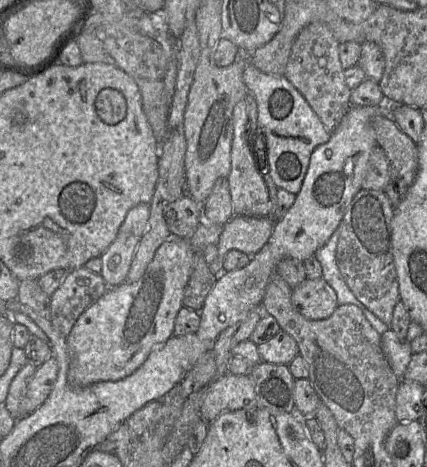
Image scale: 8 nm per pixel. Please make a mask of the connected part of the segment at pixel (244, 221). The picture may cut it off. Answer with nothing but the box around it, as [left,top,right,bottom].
[209,216,274,276]

